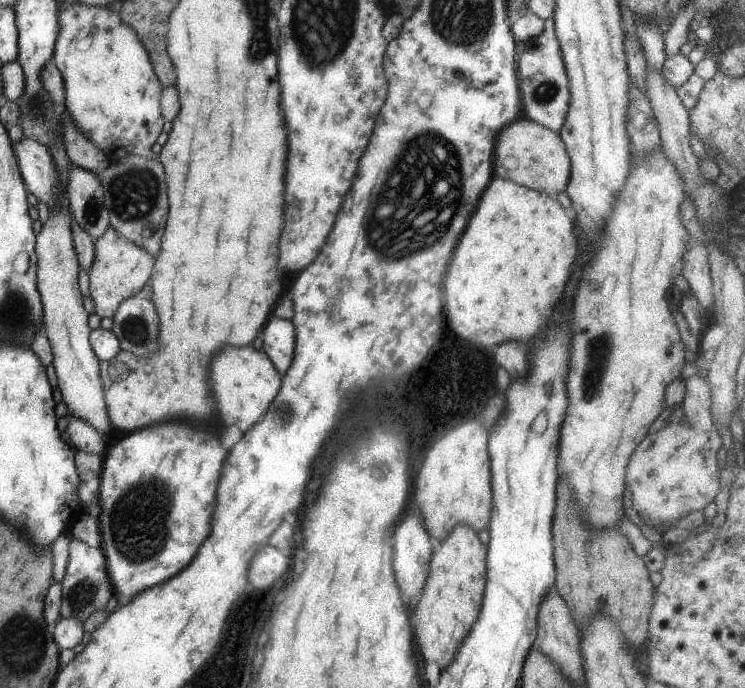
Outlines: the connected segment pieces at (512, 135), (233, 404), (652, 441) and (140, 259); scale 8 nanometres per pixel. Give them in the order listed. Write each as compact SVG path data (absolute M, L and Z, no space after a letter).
M515 120L499 130L495 140L494 177L514 182L547 196L555 196L565 188L571 174L571 163L565 144L557 132L551 132L532 120Z
M251 346L225 348L219 356L213 358L209 376L221 422L225 426L237 426L242 433L261 420L279 390L281 377L266 354L261 350L253 350Z
M670 423L653 434L647 434L625 468L625 484L631 492L631 506L653 530L670 528L670 525L694 510L705 508L719 492L719 469L715 463L713 444L703 444L705 436L697 434L691 426Z
M107 227L99 238L94 239L93 262L87 270L88 291L93 302L94 313L101 319L113 318L117 306L125 298L136 296L149 280L153 263L154 258L151 254L145 254L145 250L127 242L113 228Z

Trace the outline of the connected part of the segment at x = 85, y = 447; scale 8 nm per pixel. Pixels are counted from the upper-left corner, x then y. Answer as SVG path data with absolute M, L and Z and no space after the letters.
M69 414L65 417L67 426L64 437L74 450L102 456L105 454L105 442L103 442L102 434L99 434L95 428L91 428L81 418L75 418Z

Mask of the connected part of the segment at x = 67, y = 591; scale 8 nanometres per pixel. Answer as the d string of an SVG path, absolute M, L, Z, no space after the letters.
M71 538L67 546L67 564L63 580L60 582L61 604L59 614L63 618L77 618L83 622L90 614L104 608L107 600L113 594L107 570L105 570L105 556L98 548L89 548L87 544Z

